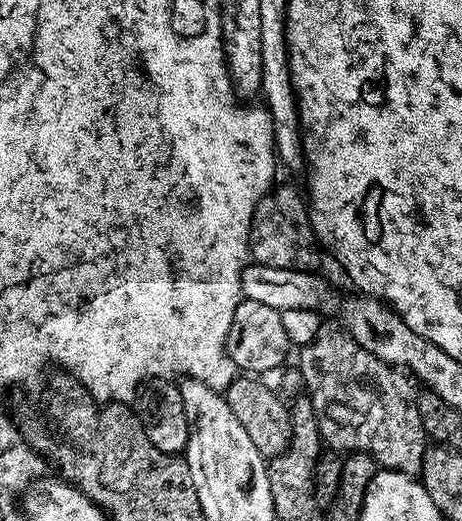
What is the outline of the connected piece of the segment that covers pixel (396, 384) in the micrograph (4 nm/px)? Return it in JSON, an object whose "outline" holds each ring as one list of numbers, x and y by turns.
{"outline":[[324,328,314,341,302,346,299,353,299,373,307,384,306,396,311,398,319,435,324,446,332,450,367,453,379,467,396,469,398,473,418,474,423,468,423,456,429,448,429,438,417,411,417,385,406,372,386,365,365,351,342,328]]}

